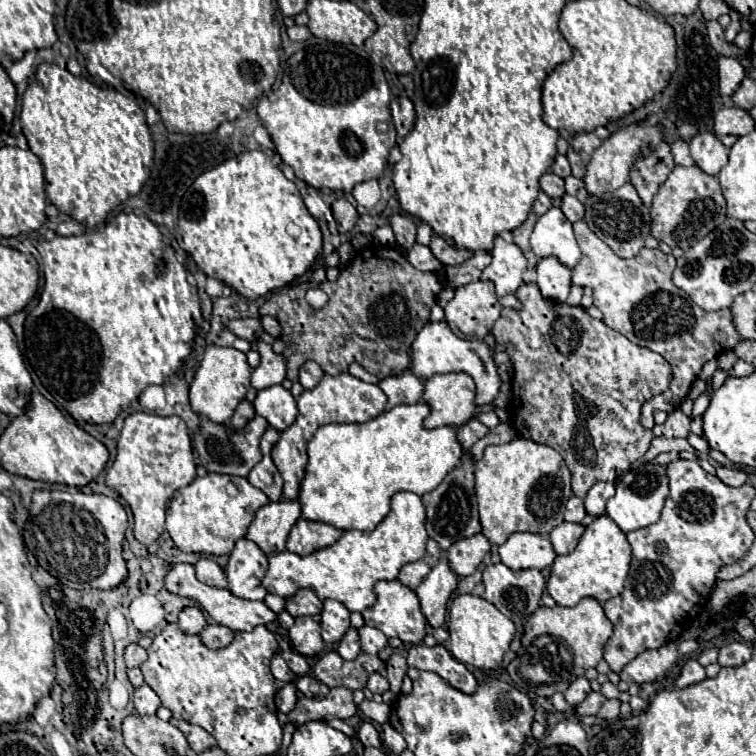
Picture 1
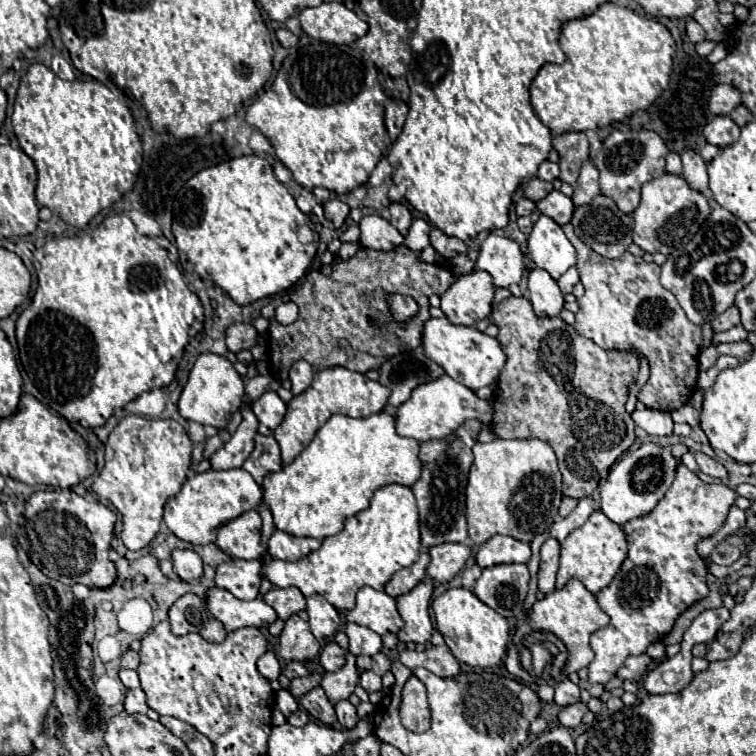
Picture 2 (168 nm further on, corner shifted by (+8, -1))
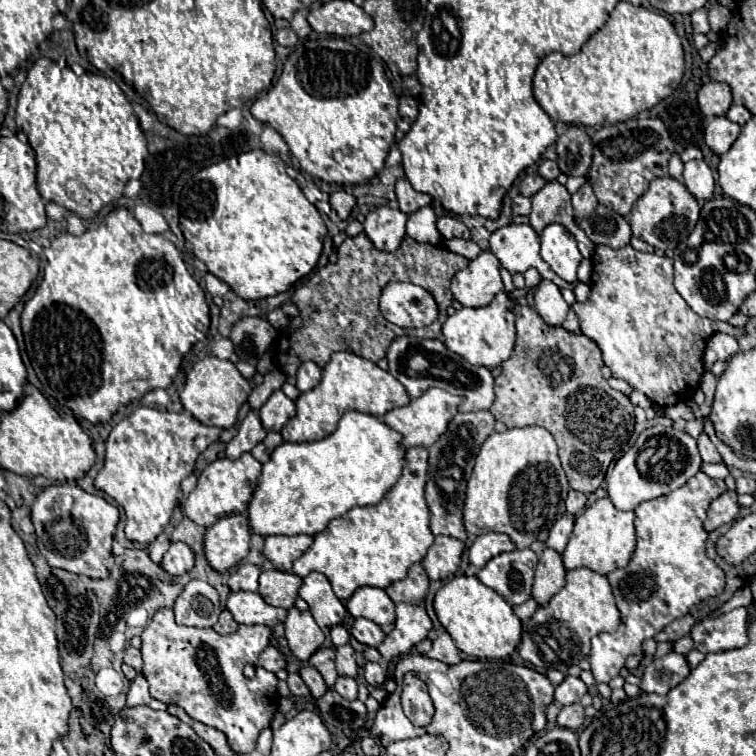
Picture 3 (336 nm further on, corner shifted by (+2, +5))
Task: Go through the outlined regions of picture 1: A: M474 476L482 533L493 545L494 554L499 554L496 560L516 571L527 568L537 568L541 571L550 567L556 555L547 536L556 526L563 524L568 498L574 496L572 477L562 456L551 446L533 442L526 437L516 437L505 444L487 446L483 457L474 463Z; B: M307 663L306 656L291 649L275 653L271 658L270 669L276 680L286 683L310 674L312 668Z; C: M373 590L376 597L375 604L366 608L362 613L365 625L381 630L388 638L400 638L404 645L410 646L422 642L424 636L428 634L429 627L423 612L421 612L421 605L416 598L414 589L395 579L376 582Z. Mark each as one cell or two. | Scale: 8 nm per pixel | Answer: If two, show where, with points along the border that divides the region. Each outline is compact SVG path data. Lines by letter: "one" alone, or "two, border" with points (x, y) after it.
A: two, border (546, 536), (531, 531), (515, 531), (494, 548)
B: two, border (280, 652), (280, 656), (296, 678)
C: one

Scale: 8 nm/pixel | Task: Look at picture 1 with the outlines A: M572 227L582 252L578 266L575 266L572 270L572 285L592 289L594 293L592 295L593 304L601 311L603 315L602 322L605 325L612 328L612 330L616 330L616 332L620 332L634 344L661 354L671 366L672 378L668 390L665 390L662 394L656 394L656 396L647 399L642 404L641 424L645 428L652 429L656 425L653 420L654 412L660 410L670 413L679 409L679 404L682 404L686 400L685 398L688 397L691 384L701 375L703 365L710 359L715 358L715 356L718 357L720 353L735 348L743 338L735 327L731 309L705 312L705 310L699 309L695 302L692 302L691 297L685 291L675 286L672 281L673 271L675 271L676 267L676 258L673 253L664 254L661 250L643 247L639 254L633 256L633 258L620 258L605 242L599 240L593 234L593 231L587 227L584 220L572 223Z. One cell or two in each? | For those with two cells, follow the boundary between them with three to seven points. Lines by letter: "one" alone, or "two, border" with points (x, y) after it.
A: one

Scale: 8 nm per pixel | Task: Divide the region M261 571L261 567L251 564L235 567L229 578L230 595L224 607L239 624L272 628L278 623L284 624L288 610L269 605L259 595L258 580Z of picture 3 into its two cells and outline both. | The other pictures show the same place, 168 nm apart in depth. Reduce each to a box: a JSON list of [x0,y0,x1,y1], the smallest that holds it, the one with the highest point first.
[[228,564,261,592],[224,592,288,628]]

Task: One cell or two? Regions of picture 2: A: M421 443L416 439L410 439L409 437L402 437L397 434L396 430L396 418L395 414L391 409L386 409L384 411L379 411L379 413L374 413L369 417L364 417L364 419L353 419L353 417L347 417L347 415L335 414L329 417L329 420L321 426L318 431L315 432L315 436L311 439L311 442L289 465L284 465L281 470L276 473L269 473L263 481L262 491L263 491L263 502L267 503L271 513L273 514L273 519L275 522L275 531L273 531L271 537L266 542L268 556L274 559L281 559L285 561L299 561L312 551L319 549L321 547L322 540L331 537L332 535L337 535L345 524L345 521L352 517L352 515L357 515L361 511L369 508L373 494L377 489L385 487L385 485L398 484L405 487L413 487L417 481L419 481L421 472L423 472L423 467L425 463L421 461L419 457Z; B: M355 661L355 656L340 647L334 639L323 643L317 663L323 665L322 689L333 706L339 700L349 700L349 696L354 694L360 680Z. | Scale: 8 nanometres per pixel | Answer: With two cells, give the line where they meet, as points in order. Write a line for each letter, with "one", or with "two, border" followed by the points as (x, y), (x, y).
A: two, border (275, 528), (296, 536), (313, 536), (321, 540)
B: two, border (348, 653), (345, 656), (345, 662), (337, 670), (323, 672)

